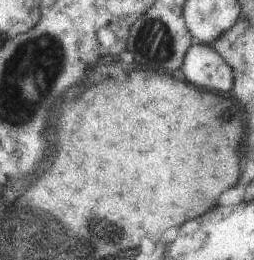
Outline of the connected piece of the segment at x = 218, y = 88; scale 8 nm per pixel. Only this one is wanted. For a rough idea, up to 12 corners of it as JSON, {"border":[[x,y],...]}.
{"border":[[210,44],[190,47],[182,72],[198,88],[233,95],[234,69]]}

